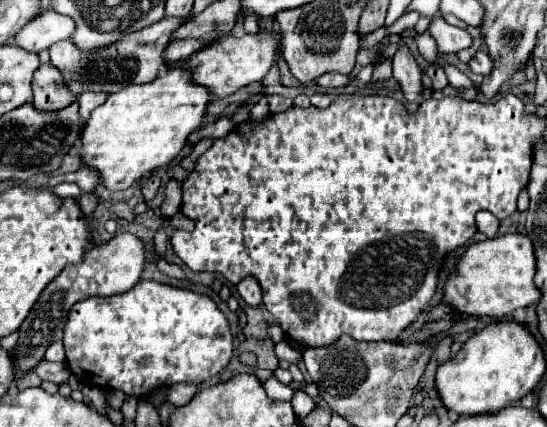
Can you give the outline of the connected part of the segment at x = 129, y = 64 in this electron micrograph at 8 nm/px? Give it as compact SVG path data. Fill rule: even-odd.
M163 18L157 24L151 24L139 32L127 34L113 46L95 50L91 54L77 50L75 44L71 44L71 40L63 40L49 48L51 64L63 72L63 76L67 78L67 84L71 84L73 90L77 90L77 94L81 94L85 90L95 90L95 92L103 90L103 92L113 94L113 92L119 92L121 88L125 88L127 84L145 84L159 76L161 64L163 64L161 52L169 42L171 32L177 30L179 24L183 24L183 22L187 22L187 20Z

